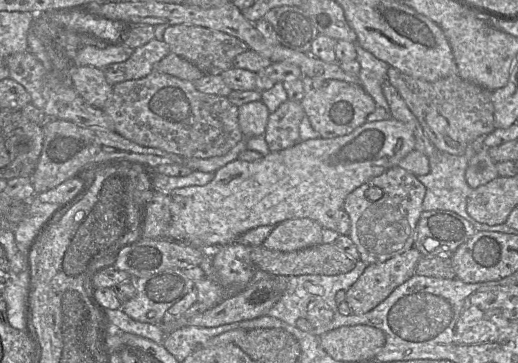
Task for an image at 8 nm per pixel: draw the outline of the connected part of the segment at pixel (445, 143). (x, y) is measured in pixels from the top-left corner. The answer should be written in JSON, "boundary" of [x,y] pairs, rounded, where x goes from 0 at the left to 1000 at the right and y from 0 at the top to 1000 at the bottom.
{"boundary":[[[753,182],[747,220],[768,251],[830,391],[847,416],[896,427],[909,391],[956,355],[952,251],[900,223],[886,207],[826,226],[778,204]]]}

